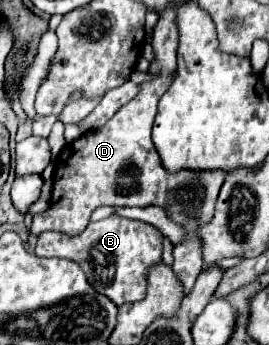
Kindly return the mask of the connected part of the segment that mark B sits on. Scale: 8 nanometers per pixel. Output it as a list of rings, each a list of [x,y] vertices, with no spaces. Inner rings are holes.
[[[111,216],[99,222],[91,222],[81,234],[73,238],[61,238],[57,232],[43,232],[37,240],[35,254],[41,258],[67,258],[83,266],[91,286],[105,294],[117,306],[127,302],[139,302],[145,298],[149,268],[161,262],[163,234],[153,226],[129,220],[121,216]]]

